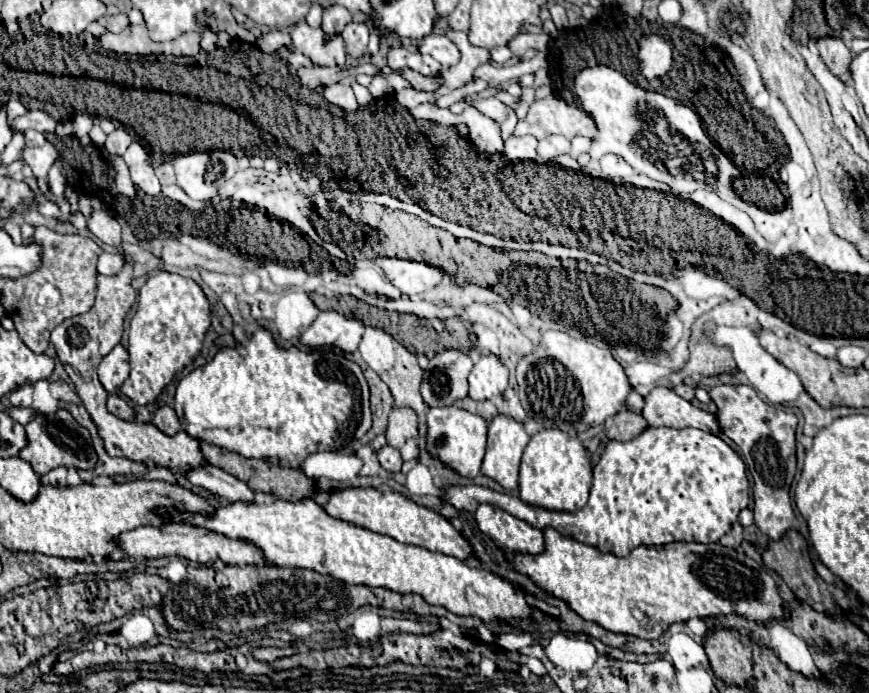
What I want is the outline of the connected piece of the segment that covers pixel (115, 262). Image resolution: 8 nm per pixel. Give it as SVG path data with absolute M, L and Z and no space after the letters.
M102 252L100 258L98 258L98 272L112 276L112 274L120 272L122 264L124 264L124 260L118 254L106 254L106 252Z

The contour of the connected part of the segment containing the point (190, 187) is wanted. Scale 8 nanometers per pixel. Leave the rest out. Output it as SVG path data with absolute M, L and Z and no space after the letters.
M194 152L188 156L176 156L172 160L172 166L176 170L178 186L196 200L210 202L218 194L218 186L214 186L212 180L206 180L206 172L212 158L210 152Z

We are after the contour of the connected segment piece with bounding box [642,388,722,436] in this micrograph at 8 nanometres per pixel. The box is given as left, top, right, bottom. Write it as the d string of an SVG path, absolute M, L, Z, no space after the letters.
M654 388L646 396L642 416L650 426L668 426L668 428L700 428L704 432L722 434L720 422L714 414L708 414L688 400L680 398L670 388Z

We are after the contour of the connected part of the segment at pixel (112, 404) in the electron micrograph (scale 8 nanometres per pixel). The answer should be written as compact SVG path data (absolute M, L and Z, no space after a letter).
M108 396L106 408L108 408L116 418L122 418L122 420L132 420L132 418L134 418L132 408L130 408L128 402L126 402L124 398L120 398L120 396Z

